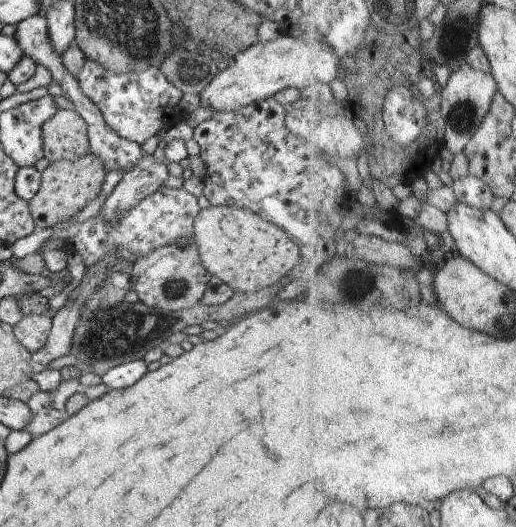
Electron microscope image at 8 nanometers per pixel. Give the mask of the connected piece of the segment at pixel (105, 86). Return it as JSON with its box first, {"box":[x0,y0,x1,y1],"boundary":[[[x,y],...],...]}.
{"box":[77,59,184,147],"boundary":[[[86,59],[77,79],[81,91],[101,111],[106,126],[113,129],[121,139],[127,139],[140,147],[161,129],[171,127],[184,118],[184,111],[179,110],[183,93],[172,83],[171,77],[165,76],[162,67],[163,64],[160,64],[141,72],[114,73],[105,69],[101,63]]]}

